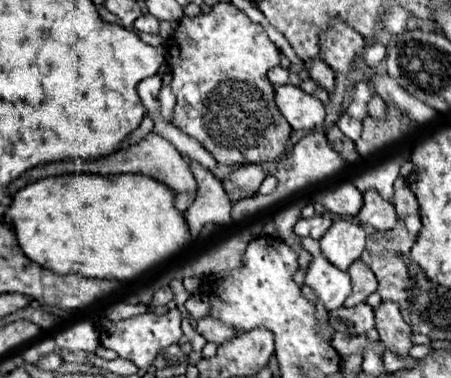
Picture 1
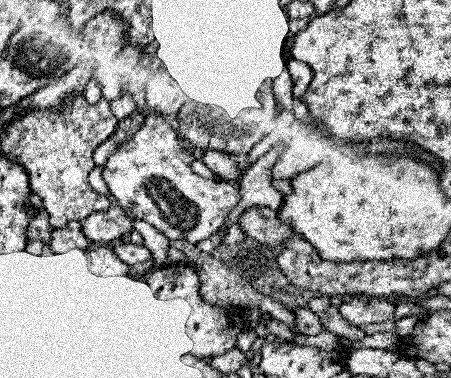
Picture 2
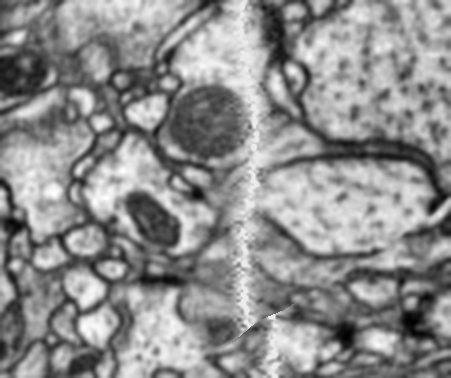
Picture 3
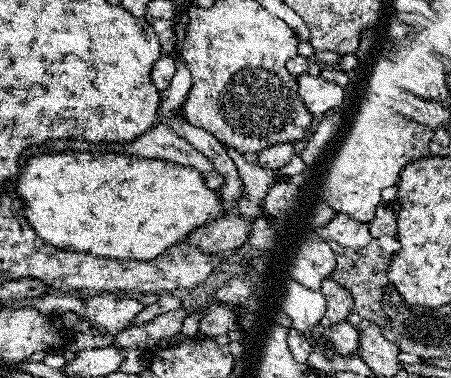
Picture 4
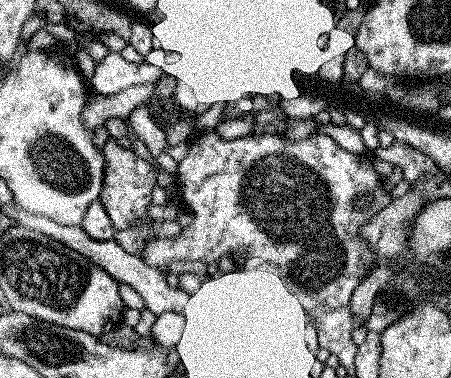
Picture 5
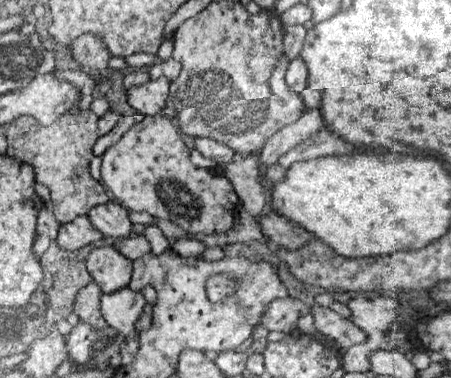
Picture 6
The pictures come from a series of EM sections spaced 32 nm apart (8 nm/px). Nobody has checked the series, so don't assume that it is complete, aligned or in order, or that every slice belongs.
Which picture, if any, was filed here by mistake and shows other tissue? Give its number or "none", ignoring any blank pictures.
5

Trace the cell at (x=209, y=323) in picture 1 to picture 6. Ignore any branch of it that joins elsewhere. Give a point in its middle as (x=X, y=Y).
(x=233, y=364)

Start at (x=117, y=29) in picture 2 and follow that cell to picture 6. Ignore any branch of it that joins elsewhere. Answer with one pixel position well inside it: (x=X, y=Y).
(x=90, y=50)

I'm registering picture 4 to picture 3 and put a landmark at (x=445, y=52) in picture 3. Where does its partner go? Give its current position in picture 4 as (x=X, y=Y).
(x=10, y=51)

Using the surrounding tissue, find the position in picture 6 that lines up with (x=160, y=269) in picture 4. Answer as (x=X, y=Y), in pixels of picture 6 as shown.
(x=331, y=266)

